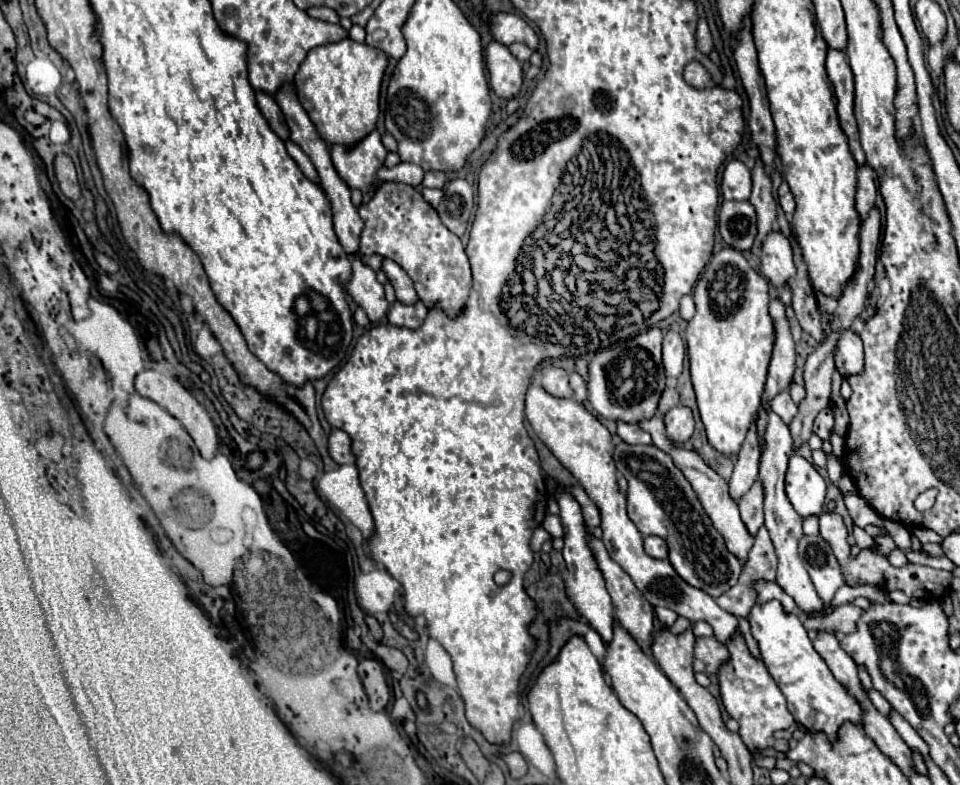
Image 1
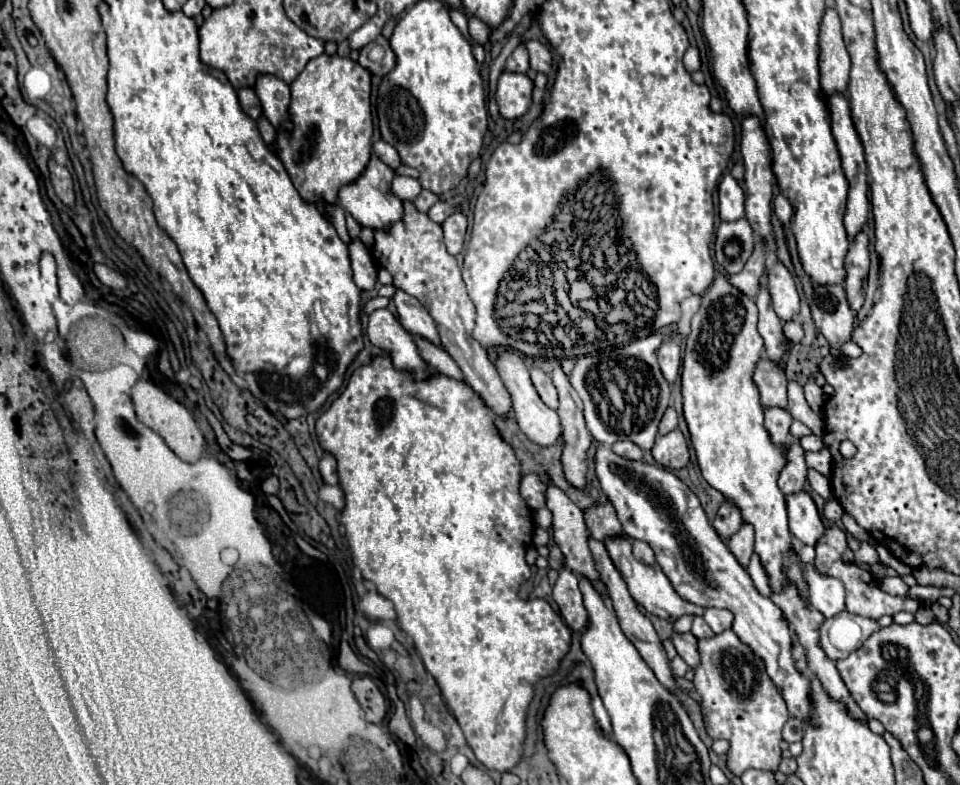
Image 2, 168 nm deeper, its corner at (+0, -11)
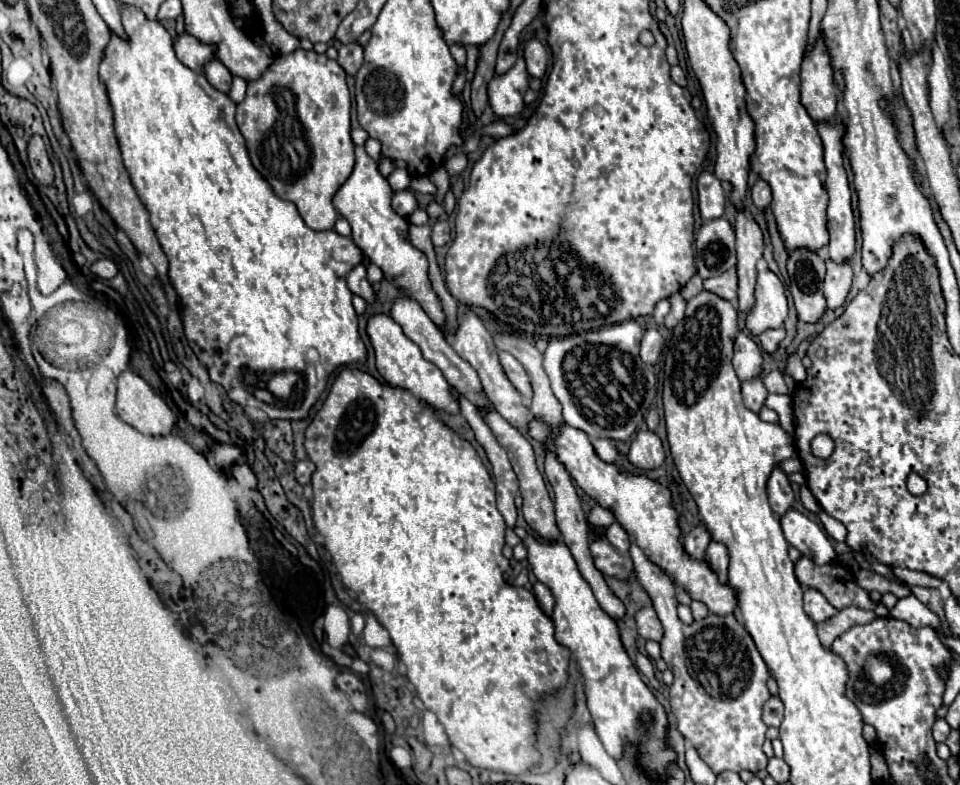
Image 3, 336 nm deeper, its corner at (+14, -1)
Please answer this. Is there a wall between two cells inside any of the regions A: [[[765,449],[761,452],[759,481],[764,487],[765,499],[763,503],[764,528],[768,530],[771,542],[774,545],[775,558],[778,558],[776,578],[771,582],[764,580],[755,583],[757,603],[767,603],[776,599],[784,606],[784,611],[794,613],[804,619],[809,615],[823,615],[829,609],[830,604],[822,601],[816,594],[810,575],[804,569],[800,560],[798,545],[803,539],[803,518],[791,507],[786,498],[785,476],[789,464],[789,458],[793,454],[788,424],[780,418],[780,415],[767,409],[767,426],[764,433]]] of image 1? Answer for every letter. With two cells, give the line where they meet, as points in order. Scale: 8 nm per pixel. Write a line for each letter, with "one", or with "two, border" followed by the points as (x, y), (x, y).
A: two, border (775, 580), (791, 598), (806, 616)

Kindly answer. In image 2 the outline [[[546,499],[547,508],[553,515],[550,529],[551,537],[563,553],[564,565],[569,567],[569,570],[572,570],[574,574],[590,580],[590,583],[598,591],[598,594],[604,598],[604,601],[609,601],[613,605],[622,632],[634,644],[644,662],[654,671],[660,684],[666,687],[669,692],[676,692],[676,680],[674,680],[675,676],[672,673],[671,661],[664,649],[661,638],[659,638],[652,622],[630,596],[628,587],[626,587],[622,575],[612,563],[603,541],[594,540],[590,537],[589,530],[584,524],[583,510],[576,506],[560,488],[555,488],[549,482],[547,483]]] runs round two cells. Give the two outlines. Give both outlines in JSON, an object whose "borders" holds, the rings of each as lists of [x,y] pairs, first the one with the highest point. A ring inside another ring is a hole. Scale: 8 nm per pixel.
{"borders":[[[[547,483],[546,491],[547,508],[552,512],[552,527],[551,537],[554,540],[563,553],[565,559],[564,565],[569,567],[574,574],[590,580],[592,586],[598,591],[598,594],[604,598],[604,601],[609,601],[607,595],[607,586],[603,585],[602,580],[599,578],[598,569],[596,569],[594,558],[592,556],[589,545],[589,530],[584,524],[583,510],[576,506],[560,488],[555,488],[551,483]]],[[[589,537],[589,545],[596,569],[598,569],[599,578],[602,580],[603,585],[607,586],[609,602],[613,605],[615,614],[618,615],[618,621],[620,628],[622,628],[622,632],[624,632],[628,640],[634,644],[634,647],[638,650],[644,662],[654,671],[660,684],[666,687],[669,692],[676,692],[676,680],[674,680],[675,676],[672,673],[671,661],[668,658],[661,638],[659,638],[652,622],[650,622],[643,610],[637,605],[637,602],[632,599],[632,596],[630,596],[628,587],[626,587],[622,575],[620,575],[614,563],[612,563],[603,541],[594,540],[592,537]]]]}

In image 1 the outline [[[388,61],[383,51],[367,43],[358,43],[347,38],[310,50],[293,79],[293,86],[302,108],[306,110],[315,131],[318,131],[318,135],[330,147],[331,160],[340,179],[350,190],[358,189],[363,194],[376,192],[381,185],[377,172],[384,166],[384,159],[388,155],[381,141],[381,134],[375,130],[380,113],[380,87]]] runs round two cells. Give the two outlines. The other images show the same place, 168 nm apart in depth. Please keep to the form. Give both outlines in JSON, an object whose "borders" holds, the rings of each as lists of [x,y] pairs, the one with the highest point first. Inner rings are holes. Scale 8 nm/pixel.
{"borders":[[[[342,39],[314,47],[296,71],[295,92],[318,135],[331,147],[352,147],[374,131],[379,118],[380,87],[388,57],[367,43]]],[[[374,130],[352,147],[332,145],[329,151],[340,179],[350,190],[358,189],[363,194],[376,192],[381,185],[377,172],[388,155],[380,133]]]]}

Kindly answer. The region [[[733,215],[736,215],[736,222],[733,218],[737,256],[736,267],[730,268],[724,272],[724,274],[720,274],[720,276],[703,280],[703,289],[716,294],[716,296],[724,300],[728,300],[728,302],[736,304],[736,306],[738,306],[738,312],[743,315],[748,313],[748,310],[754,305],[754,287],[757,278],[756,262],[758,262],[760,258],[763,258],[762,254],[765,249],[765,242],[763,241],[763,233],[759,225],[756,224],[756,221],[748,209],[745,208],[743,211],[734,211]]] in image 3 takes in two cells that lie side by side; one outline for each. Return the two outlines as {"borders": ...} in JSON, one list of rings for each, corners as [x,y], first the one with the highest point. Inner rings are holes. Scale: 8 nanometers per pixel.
{"borders":[[[[748,209],[734,211],[735,250],[737,256],[738,299],[736,306],[740,314],[748,313],[754,305],[754,287],[756,285],[756,262],[763,258],[765,242],[763,233]]],[[[735,267],[730,268],[724,274],[720,274],[720,276],[707,278],[707,280],[703,281],[703,289],[707,290],[707,292],[712,292],[716,296],[728,300],[728,302],[733,304],[737,303],[738,281]]]]}

